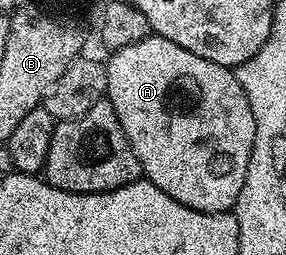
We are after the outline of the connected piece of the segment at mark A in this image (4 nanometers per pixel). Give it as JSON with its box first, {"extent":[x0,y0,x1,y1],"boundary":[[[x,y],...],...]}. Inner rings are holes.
{"extent":[105,33,255,214],"boundary":[[[150,33],[148,38],[139,40],[139,44],[127,44],[127,48],[112,51],[108,59],[105,71],[107,72],[107,88],[105,93],[111,108],[115,108],[115,116],[119,116],[119,124],[135,152],[135,156],[141,165],[142,175],[148,181],[154,182],[167,196],[179,200],[192,210],[198,210],[204,214],[223,214],[232,211],[239,188],[243,188],[243,176],[247,176],[247,160],[251,160],[251,148],[255,140],[255,118],[251,116],[251,106],[247,104],[247,96],[239,84],[236,73],[228,66],[220,66],[211,60],[203,60],[203,56],[195,56],[195,52],[187,52],[187,48],[179,48],[171,40],[161,38],[155,33]]]}

